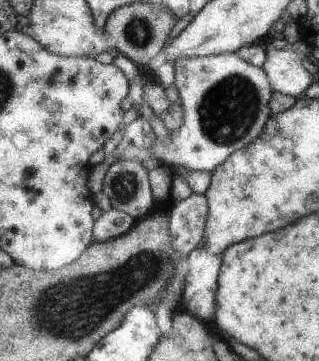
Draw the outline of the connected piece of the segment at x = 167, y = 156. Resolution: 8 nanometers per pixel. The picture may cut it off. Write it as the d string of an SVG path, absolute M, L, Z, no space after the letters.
M221 53L208 57L178 57L173 61L176 69L175 87L179 92L179 101L184 107L184 125L178 131L171 131L168 141L156 139L156 145L150 149L159 164L168 167L188 167L190 170L214 171L242 147L248 147L254 139L258 139L273 115L270 99L275 89L270 83L268 73L263 67L250 65L240 55Z

